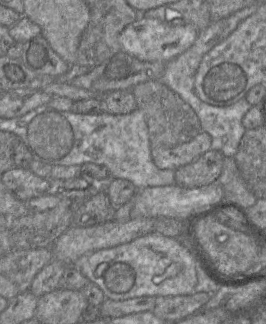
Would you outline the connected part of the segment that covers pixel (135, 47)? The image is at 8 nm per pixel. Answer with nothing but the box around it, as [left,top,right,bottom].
[119,18,198,62]

